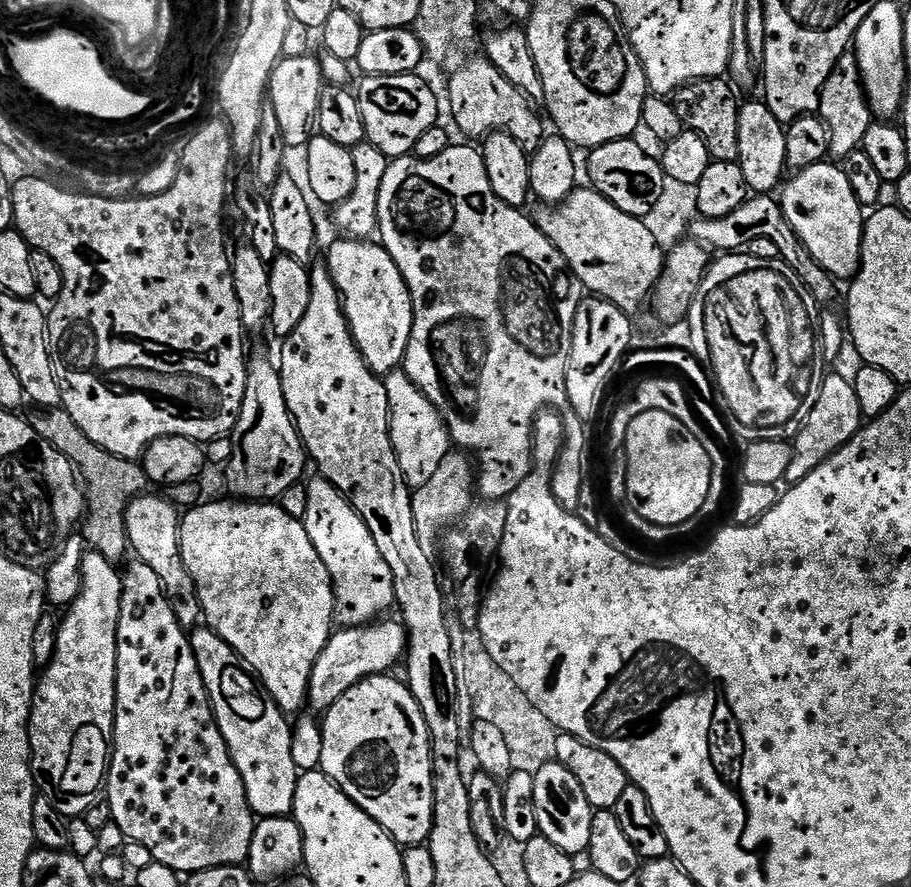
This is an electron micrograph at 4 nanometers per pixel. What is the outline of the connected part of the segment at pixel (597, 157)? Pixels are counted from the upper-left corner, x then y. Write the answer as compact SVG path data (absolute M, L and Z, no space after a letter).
M635 139L615 140L591 149L588 156L588 176L591 187L601 192L618 210L631 216L643 218L654 210L658 198L661 197L664 170L659 159L651 156Z

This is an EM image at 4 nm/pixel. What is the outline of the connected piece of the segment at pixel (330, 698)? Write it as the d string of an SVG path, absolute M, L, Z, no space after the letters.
M388 619L361 624L359 628L341 627L333 631L332 637L326 642L326 650L322 650L322 654L318 654L318 662L314 662L314 674L310 674L307 702L309 709L313 708L317 714L323 714L359 680L391 673L392 667L399 660L401 663L408 646L408 633L404 631L399 619Z

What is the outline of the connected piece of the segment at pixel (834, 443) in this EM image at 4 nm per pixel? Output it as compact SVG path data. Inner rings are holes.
M833 370L827 374L821 379L814 410L810 410L800 432L791 441L792 457L784 475L789 485L802 482L806 474L818 470L822 462L826 462L838 449L846 446L846 442L855 438L865 423L866 417L862 414L862 406L858 406L858 394L854 394L852 382L840 378Z

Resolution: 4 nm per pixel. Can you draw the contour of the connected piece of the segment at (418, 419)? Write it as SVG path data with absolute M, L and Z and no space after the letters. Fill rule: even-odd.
M402 370L387 373L383 377L388 395L388 425L392 435L392 445L402 466L402 474L408 487L415 490L426 486L426 482L438 470L438 462L453 451L452 436L444 424L440 412L432 405L430 398L418 390L418 386Z

